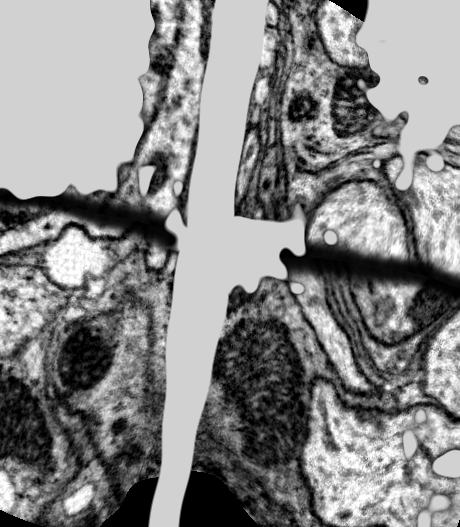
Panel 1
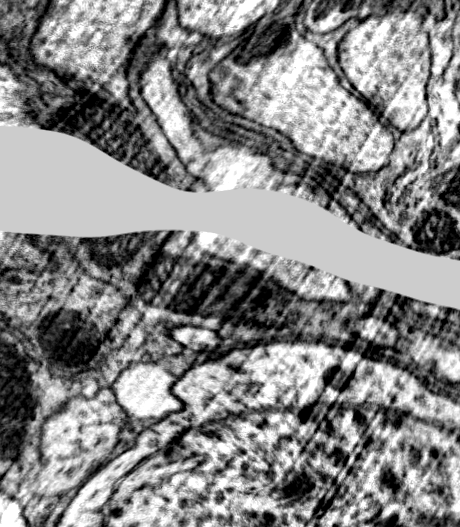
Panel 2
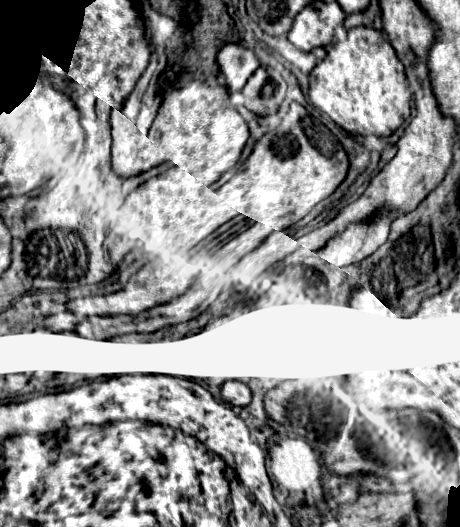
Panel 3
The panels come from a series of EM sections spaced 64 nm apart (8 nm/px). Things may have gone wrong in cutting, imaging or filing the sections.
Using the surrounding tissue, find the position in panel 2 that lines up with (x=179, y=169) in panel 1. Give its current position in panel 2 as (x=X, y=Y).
(x=344, y=356)

